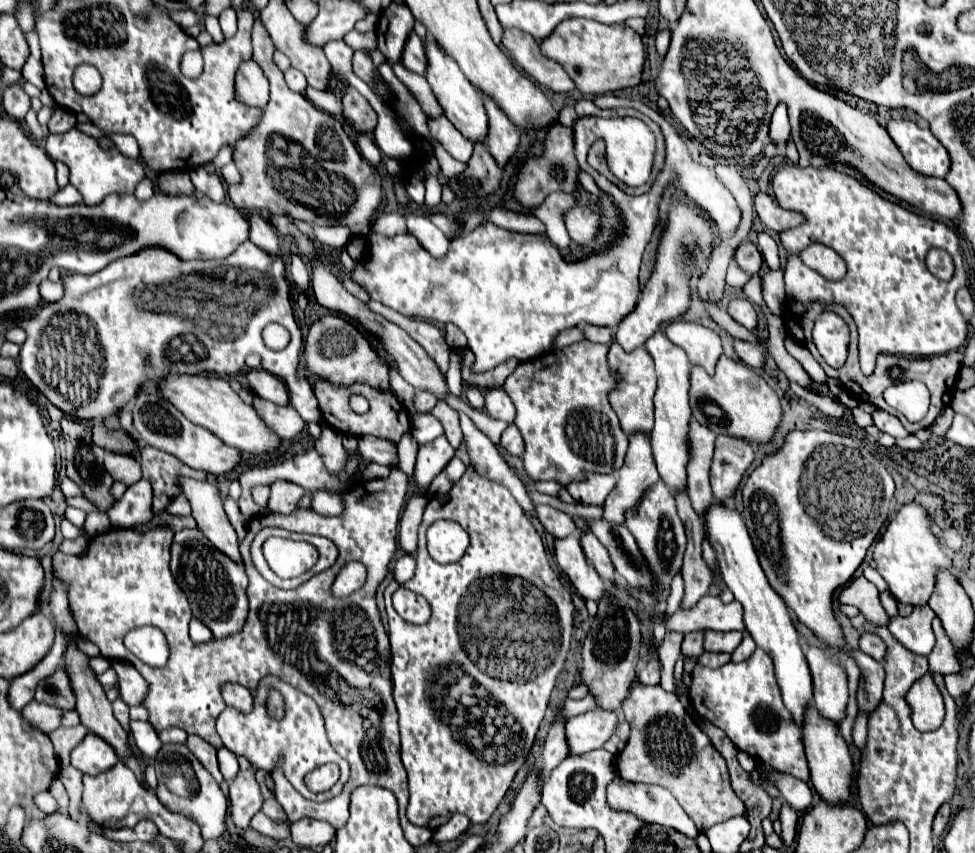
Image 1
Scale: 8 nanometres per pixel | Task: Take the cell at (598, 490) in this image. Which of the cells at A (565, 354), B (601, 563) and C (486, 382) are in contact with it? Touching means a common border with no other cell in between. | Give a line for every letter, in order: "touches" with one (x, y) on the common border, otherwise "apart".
A: touches (585, 477)
B: apart
C: apart

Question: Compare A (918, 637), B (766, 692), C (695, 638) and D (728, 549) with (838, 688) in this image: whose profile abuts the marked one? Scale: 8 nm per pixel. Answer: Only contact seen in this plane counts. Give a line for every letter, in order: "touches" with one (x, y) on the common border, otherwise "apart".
A: apart
B: apart
C: apart
D: touches (811, 675)

